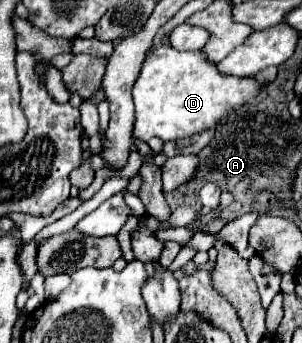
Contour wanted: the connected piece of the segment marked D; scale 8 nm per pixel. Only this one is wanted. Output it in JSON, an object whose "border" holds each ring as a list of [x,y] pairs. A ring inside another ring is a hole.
{"border":[[[163,45],[147,53],[141,73],[133,85],[133,103],[135,103],[135,125],[133,125],[133,139],[149,141],[151,137],[159,137],[161,141],[175,141],[181,137],[189,137],[201,133],[209,127],[215,127],[221,119],[229,115],[229,111],[239,111],[243,105],[251,103],[265,87],[257,83],[253,77],[231,77],[217,71],[213,63],[205,59],[201,51],[187,51],[181,53],[171,45]]]}

